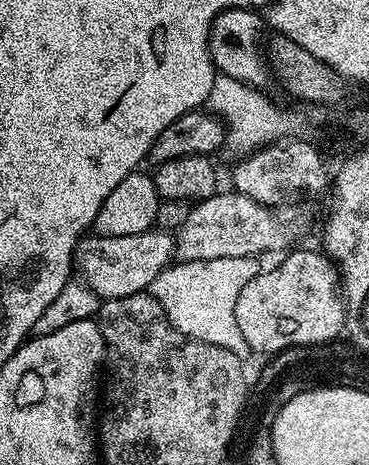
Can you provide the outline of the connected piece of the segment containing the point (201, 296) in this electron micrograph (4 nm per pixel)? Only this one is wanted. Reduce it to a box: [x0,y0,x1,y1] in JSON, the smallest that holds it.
[149,258,260,359]

